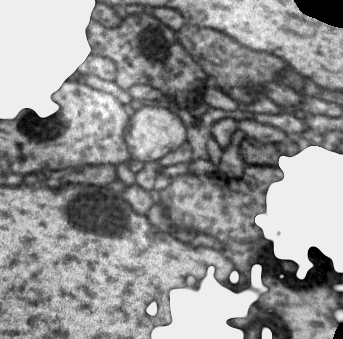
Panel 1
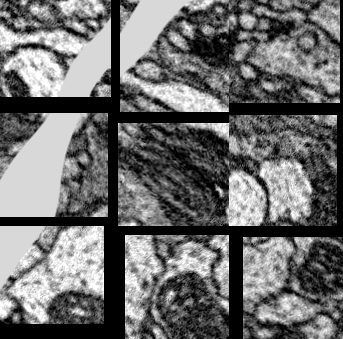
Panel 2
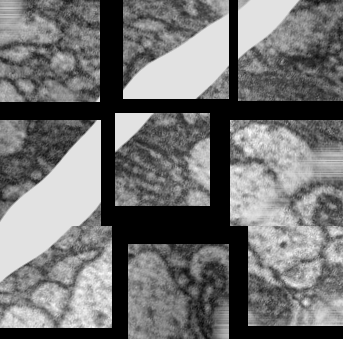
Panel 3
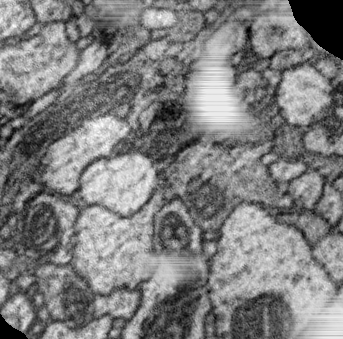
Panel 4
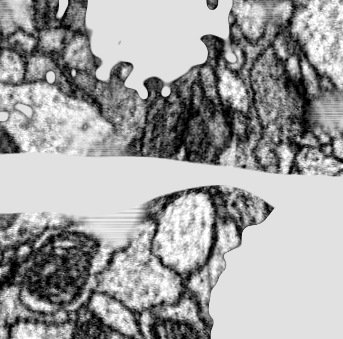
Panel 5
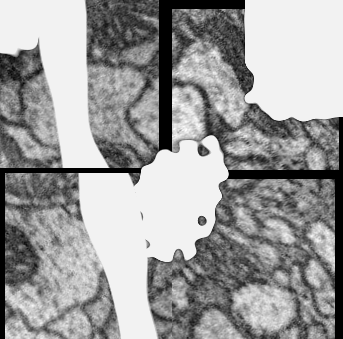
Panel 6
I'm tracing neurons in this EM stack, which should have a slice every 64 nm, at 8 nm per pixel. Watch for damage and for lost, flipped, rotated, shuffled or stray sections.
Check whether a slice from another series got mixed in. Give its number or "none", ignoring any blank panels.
1

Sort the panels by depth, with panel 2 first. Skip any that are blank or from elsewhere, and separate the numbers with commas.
2, 5, 3, 6, 4

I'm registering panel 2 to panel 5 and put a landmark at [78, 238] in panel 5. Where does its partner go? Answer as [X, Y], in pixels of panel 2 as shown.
[174, 282]

